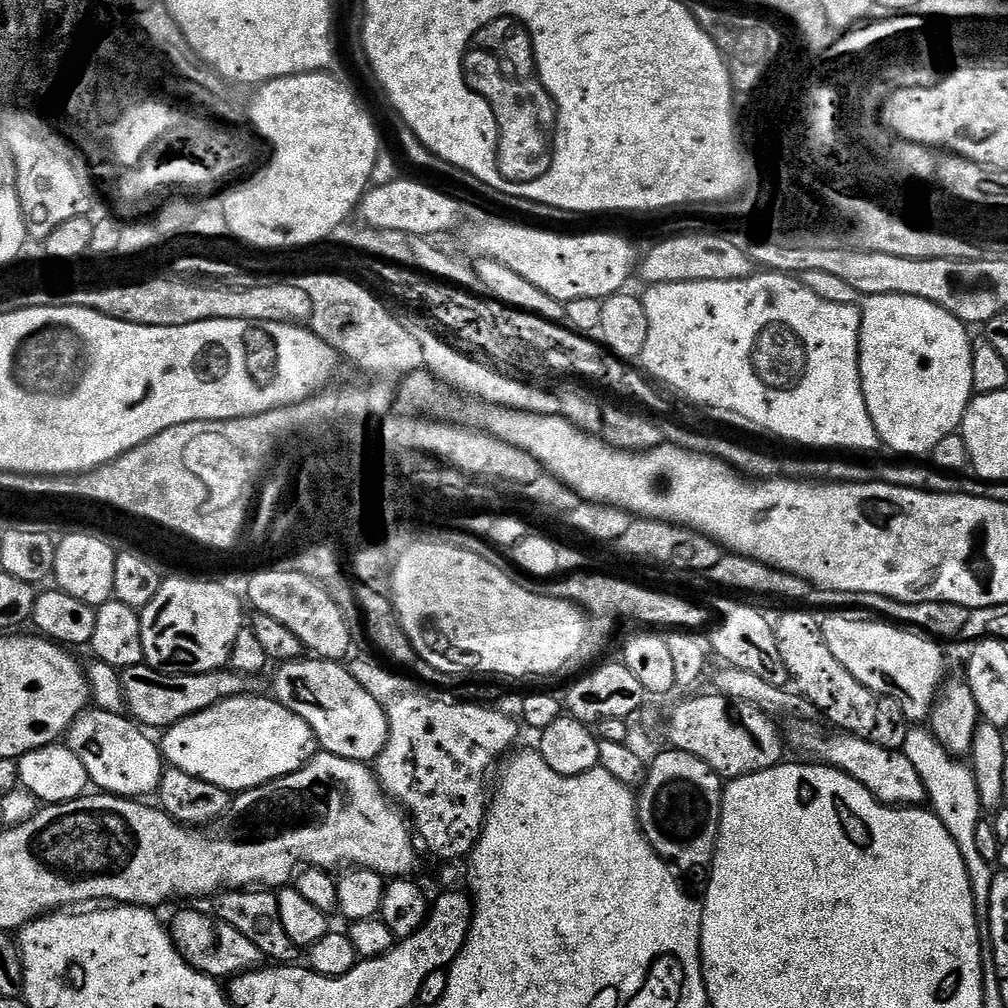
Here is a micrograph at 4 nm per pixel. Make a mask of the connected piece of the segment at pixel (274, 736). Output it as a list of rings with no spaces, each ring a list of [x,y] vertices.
[[[245,694],[229,700],[218,702],[190,718],[182,718],[173,728],[163,733],[162,755],[171,767],[182,770],[202,782],[210,782],[210,786],[218,786],[223,792],[239,794],[270,783],[283,776],[302,770],[311,762],[318,751],[314,730],[294,710],[282,706],[280,701],[268,696],[252,696]]]

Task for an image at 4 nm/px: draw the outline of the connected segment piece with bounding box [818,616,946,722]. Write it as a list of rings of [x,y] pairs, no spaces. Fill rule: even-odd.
[[[828,616],[819,621],[818,627],[830,654],[874,692],[878,697],[891,700],[902,710],[910,722],[924,722],[931,717],[932,706],[945,683],[944,652],[937,641],[910,632],[907,628],[896,628],[882,624],[875,618],[851,620],[848,616]]]

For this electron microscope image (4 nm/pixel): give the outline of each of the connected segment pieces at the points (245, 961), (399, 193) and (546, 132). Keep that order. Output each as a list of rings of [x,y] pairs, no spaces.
[[[184,908],[170,920],[172,941],[185,962],[194,970],[213,978],[231,978],[243,972],[253,972],[255,968],[265,967],[266,957],[246,934],[234,930],[234,926],[207,916],[204,912],[195,912],[192,908]]]
[[[388,180],[369,187],[360,202],[358,216],[369,228],[384,231],[401,231],[406,236],[435,238],[443,232],[452,232],[460,224],[460,204],[455,195],[445,194],[439,187],[419,184],[416,180]]]
[[[491,19],[470,50],[468,76],[472,86],[490,100],[504,126],[502,146],[500,150],[496,148],[494,156],[494,170],[500,180],[508,188],[524,188],[551,176],[551,163],[556,159],[560,136],[559,100],[544,84],[544,75],[538,70],[526,32],[510,22],[496,24]]]

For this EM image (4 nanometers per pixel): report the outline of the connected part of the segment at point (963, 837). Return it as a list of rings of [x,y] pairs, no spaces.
[[[916,726],[909,731],[902,750],[906,758],[910,758],[914,770],[918,770],[922,786],[926,786],[931,811],[935,812],[942,826],[950,830],[950,838],[954,838],[962,854],[962,862],[966,862],[966,874],[970,874],[970,886],[974,892],[976,917],[980,925],[987,925],[994,868],[985,862],[982,854],[978,854],[978,826],[982,823],[982,809],[972,769],[963,759],[951,756],[924,726]]]

